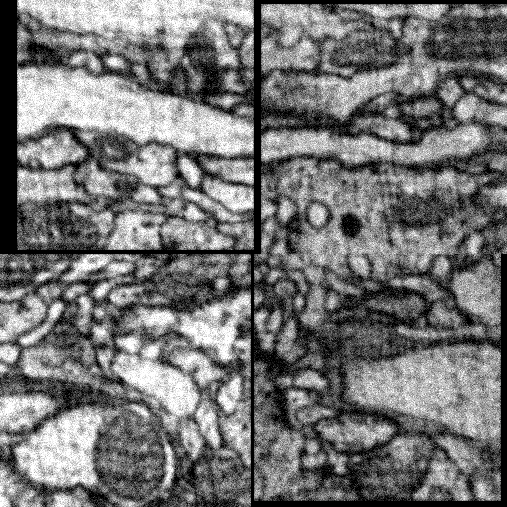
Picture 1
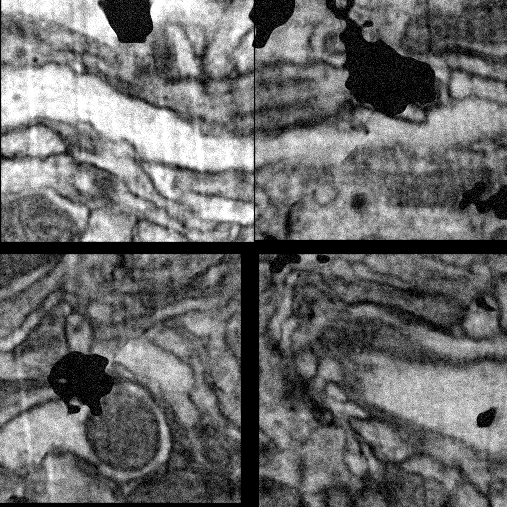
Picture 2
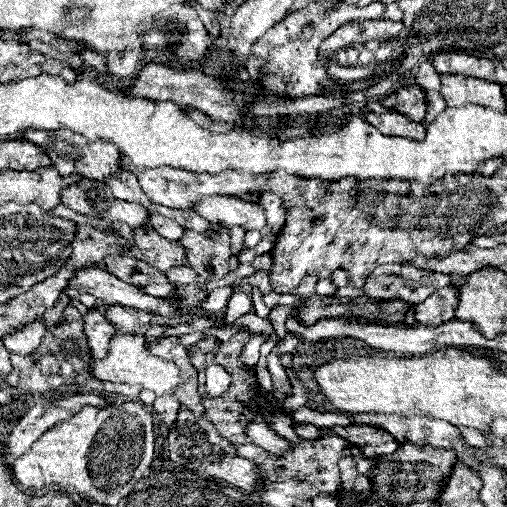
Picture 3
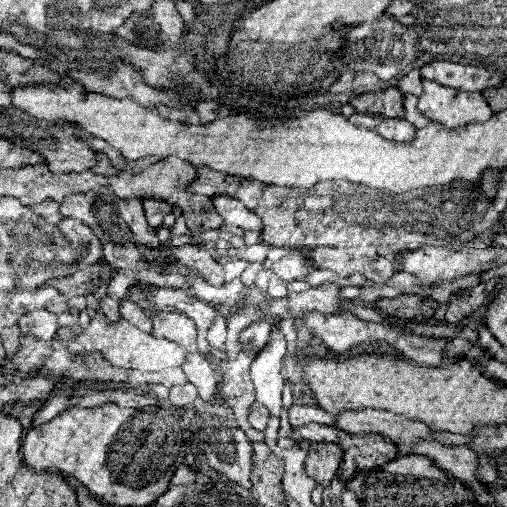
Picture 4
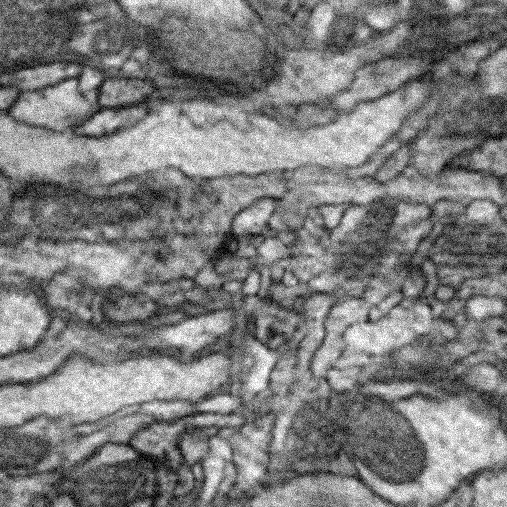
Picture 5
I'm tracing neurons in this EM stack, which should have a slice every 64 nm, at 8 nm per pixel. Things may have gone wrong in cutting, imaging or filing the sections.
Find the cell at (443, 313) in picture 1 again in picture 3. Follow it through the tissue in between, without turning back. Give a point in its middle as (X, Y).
(438, 309)

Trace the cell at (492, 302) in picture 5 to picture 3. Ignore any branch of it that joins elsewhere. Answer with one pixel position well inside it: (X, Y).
(24, 342)

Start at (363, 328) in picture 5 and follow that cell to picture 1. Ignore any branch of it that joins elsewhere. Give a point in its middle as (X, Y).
(175, 391)

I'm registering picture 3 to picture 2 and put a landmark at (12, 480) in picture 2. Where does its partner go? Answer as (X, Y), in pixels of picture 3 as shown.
(37, 504)

